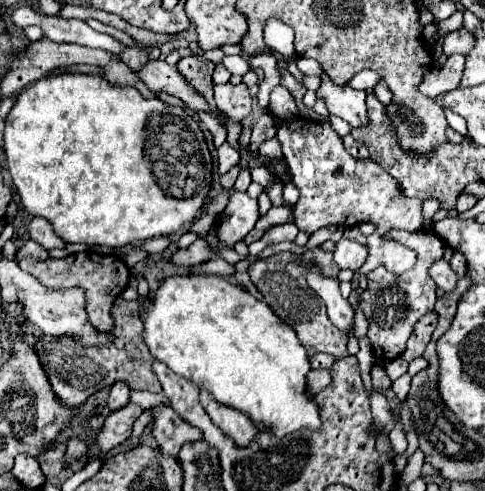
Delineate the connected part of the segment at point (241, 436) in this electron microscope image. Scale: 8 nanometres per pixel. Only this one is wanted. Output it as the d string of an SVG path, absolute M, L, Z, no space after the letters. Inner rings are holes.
M201 389L201 405L205 407L207 415L211 421L227 435L233 439L237 447L249 447L257 439L257 427L251 423L251 419L239 411L233 411L231 407L219 405L211 395Z

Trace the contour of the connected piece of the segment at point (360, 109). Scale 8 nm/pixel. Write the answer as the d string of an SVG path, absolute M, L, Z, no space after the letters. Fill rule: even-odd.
M323 75L317 95L325 99L331 115L345 119L351 127L359 127L367 123L365 91L355 91L347 85L335 85L327 75Z

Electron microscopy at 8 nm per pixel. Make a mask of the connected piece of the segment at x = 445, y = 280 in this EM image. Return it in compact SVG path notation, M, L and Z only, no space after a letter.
M445 259L435 261L429 269L429 275L437 283L437 287L441 287L445 291L453 291L457 287L457 273L449 267L449 263Z

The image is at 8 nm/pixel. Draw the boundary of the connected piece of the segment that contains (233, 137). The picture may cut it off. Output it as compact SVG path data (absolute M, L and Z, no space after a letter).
M221 113L221 119L223 119L223 123L227 125L227 141L229 141L235 149L239 149L237 141L239 141L239 135L241 135L241 123L233 123L233 121L229 121L223 113Z

